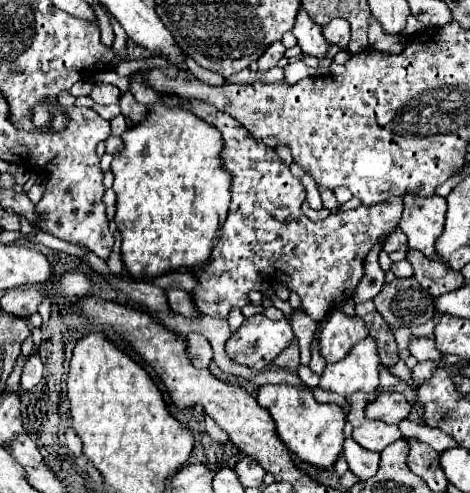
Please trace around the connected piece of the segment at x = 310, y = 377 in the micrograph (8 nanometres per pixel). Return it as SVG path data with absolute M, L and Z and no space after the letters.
M299 366L299 370L297 370L297 374L299 374L299 378L309 386L309 388L315 388L317 384L319 384L319 374L315 374L315 372L311 372L307 366Z

